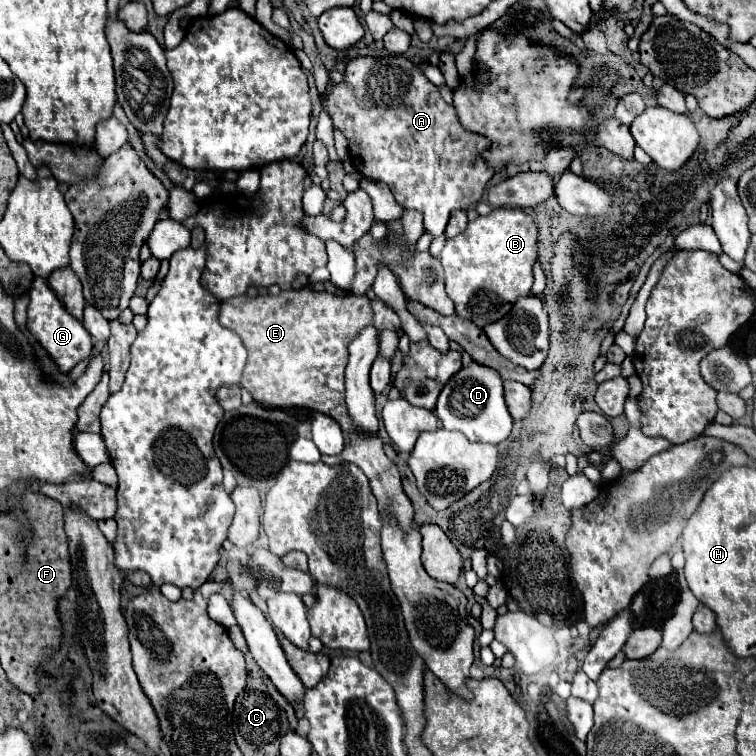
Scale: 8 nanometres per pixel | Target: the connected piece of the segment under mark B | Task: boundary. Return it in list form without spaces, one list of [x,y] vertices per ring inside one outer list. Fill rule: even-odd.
[[[494,208],[488,216],[468,222],[468,228],[448,238],[440,260],[446,274],[446,292],[456,306],[456,314],[484,328],[508,310],[520,296],[528,296],[534,274],[532,266],[538,258],[538,226],[522,210]]]

